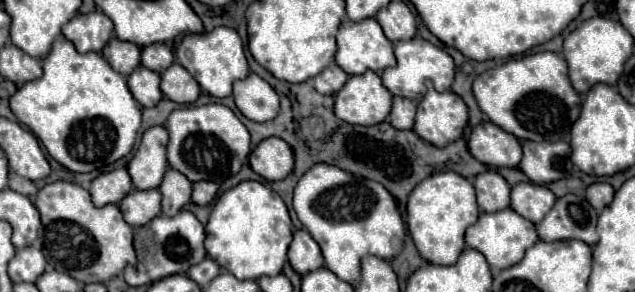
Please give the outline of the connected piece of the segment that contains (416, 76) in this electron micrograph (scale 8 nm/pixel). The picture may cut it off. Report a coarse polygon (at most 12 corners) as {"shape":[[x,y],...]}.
{"shape":[[414,36],[394,44],[382,72],[392,96],[418,102],[428,86],[450,90],[454,60]]}

